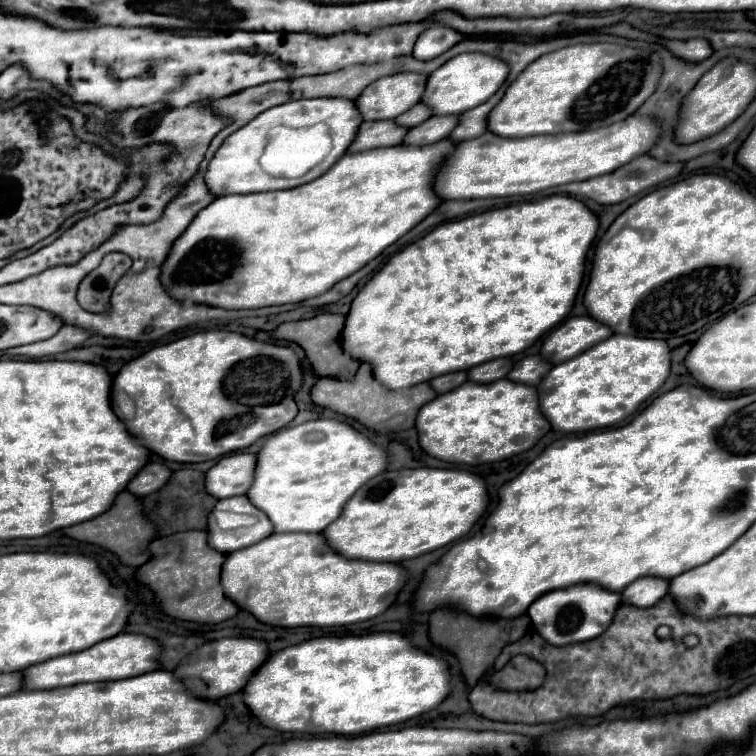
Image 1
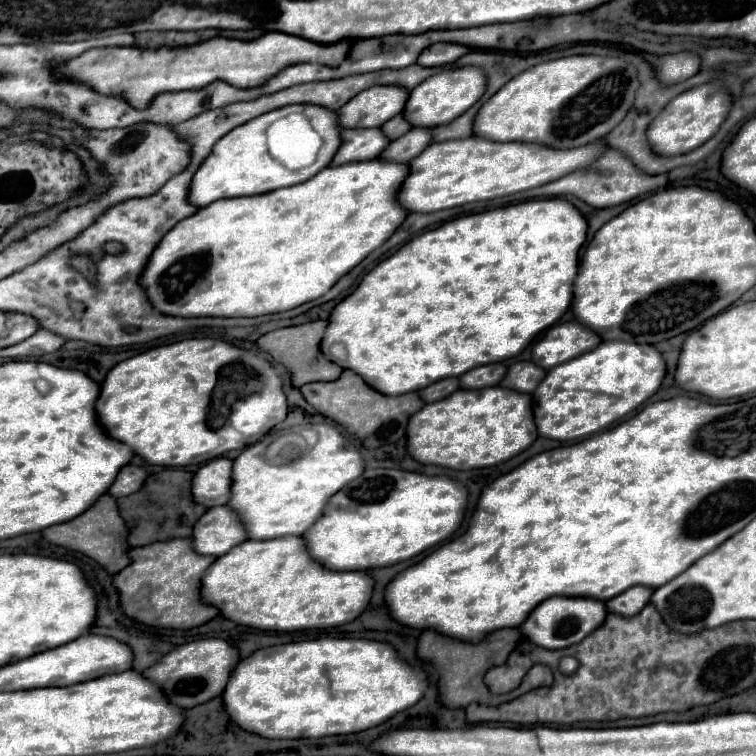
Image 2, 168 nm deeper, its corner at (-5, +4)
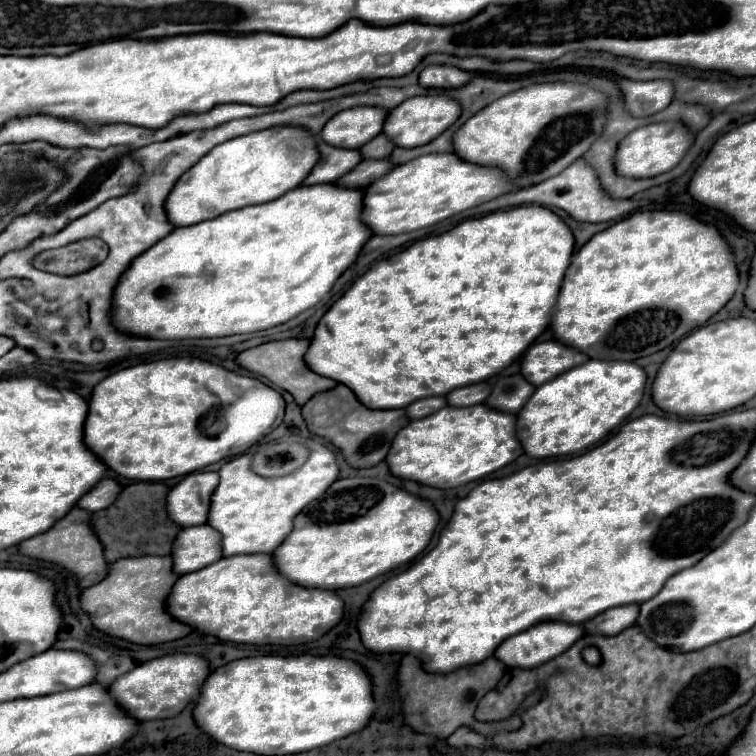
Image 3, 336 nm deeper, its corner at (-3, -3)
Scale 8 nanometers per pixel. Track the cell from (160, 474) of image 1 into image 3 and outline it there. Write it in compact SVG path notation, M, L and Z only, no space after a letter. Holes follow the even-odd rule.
M103 479L87 495L83 495L77 505L95 513L109 507L109 503L113 503L113 499L117 499L119 493L121 493L121 485L115 479Z

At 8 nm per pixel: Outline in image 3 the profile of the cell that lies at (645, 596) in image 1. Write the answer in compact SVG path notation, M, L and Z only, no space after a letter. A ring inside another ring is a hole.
M621 605L621 607L607 609L585 623L585 633L617 635L629 625L635 625L637 611L639 611L639 605Z

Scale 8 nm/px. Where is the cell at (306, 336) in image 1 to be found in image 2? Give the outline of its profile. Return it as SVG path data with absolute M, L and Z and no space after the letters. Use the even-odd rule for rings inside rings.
M319 320L319 322L309 322L309 324L301 324L301 326L291 326L291 328L281 328L281 330L273 330L265 336L261 336L255 346L259 350L265 350L273 356L275 362L279 362L283 368L289 370L291 374L291 382L295 388L301 388L303 384L309 382L319 382L319 380L337 380L343 372L341 366L329 362L321 352L319 352L319 342L323 336L327 322ZM321 356L321 360L319 360Z

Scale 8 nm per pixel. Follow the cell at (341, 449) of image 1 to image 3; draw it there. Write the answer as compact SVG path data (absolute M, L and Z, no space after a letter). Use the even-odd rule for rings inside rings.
M309 441L311 455L303 467L285 477L261 477L251 469L251 453L243 453L227 461L221 469L221 483L215 489L209 511L209 525L223 535L223 555L241 553L273 553L285 535L293 531L293 519L301 507L321 497L329 483L339 477L335 453L319 441Z

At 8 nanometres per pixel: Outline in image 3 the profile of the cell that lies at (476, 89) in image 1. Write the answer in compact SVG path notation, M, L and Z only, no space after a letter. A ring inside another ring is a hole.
M417 95L413 99L407 99L387 115L383 133L399 147L417 147L439 137L459 119L459 115L461 115L461 105L457 99L449 95Z

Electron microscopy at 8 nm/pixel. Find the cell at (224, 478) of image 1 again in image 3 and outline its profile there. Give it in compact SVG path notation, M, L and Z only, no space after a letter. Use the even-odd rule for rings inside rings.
M197 471L183 477L167 495L167 513L181 527L203 525L209 515L211 495L219 485L219 473Z

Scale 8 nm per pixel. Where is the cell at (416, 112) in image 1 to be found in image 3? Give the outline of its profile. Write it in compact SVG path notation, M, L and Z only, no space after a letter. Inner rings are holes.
M377 135L375 139L371 139L365 147L361 147L363 159L381 159L381 157L389 157L393 153L395 145L391 143L391 139L387 139L387 135Z

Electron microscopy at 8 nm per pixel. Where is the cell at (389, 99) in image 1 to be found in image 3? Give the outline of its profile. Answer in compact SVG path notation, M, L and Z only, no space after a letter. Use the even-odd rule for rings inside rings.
M351 107L329 119L319 137L335 147L359 149L381 133L385 119L387 111L383 107Z

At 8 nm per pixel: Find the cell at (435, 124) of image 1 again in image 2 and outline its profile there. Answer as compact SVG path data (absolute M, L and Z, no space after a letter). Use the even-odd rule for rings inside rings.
M411 128L405 136L401 136L399 140L393 140L383 150L383 154L379 158L387 160L387 162L395 160L397 164L407 164L419 152L423 152L423 148L427 148L427 144L431 144L429 130L425 130L425 128Z

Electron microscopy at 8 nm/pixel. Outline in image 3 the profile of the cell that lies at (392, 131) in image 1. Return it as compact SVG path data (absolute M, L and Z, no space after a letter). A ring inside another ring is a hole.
M319 143L321 159L303 181L303 185L317 185L317 183L335 183L341 175L353 171L357 163L361 163L361 151L345 151L343 147L329 147L327 143Z

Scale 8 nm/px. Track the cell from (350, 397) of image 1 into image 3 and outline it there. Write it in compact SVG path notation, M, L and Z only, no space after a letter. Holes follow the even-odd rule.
M337 385L335 389L313 395L303 405L303 417L311 433L329 439L347 459L347 463L355 469L373 467L383 461L391 449L393 437L399 429L403 429L411 419L405 409L367 409L361 401L357 401L355 393L347 385Z

